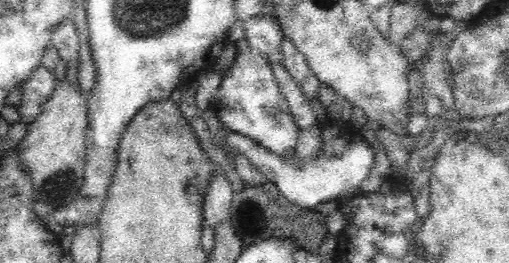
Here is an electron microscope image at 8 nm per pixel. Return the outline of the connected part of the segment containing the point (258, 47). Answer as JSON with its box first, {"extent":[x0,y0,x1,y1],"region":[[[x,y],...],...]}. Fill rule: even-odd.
{"extent":[245,16,284,64],"region":[[[259,16],[245,22],[245,39],[251,48],[269,60],[271,64],[282,63],[281,44],[284,32],[276,17]]]}

